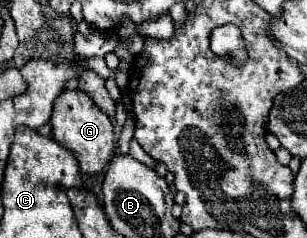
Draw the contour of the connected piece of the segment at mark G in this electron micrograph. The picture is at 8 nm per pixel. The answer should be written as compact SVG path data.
M63 90L57 100L53 102L53 116L51 116L51 126L53 132L51 136L61 142L63 146L71 148L79 160L79 168L83 174L99 174L113 158L117 142L115 142L115 128L111 118L101 112L101 108L97 108L93 104L93 100L89 100L89 96L81 90Z

